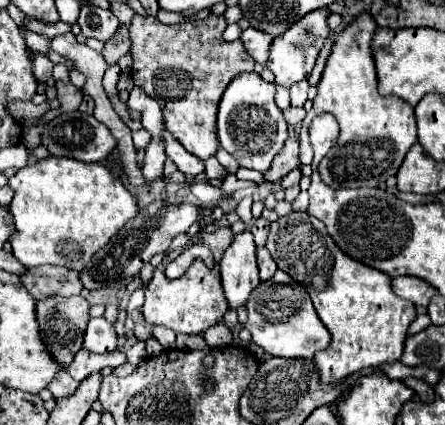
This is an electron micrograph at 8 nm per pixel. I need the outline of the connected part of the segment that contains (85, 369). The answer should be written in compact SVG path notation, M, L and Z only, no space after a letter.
M81 349L81 351L75 355L73 363L67 365L67 373L69 373L77 383L81 383L81 381L87 379L89 375L99 373L99 371L105 369L105 367L119 367L119 365L123 365L126 361L126 355L125 353L121 353L121 351L107 353L107 355L95 355L95 353L87 353L85 349Z

